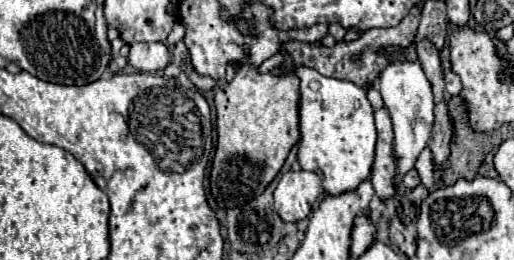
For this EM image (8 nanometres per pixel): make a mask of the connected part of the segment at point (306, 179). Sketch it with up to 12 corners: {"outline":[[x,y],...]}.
{"outline":[[290,170],[274,190],[284,222],[304,220],[320,196],[314,172]]}

